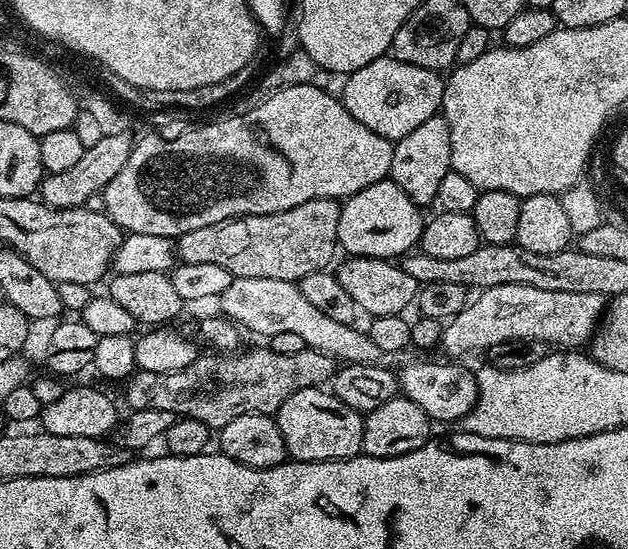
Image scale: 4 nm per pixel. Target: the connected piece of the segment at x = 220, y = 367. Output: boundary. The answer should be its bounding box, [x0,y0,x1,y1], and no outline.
[123,347,338,431]

